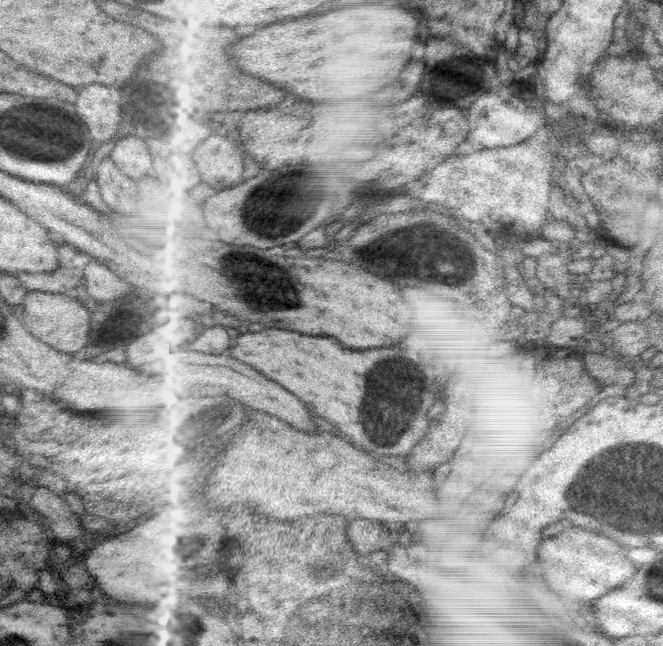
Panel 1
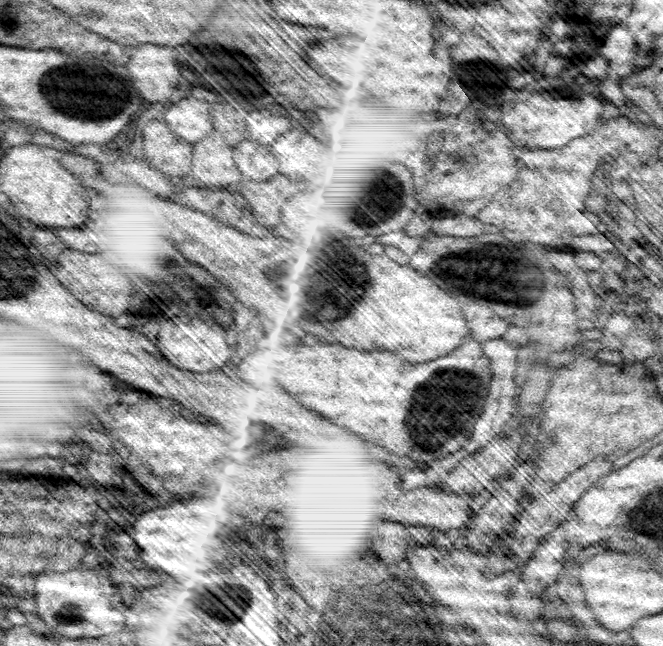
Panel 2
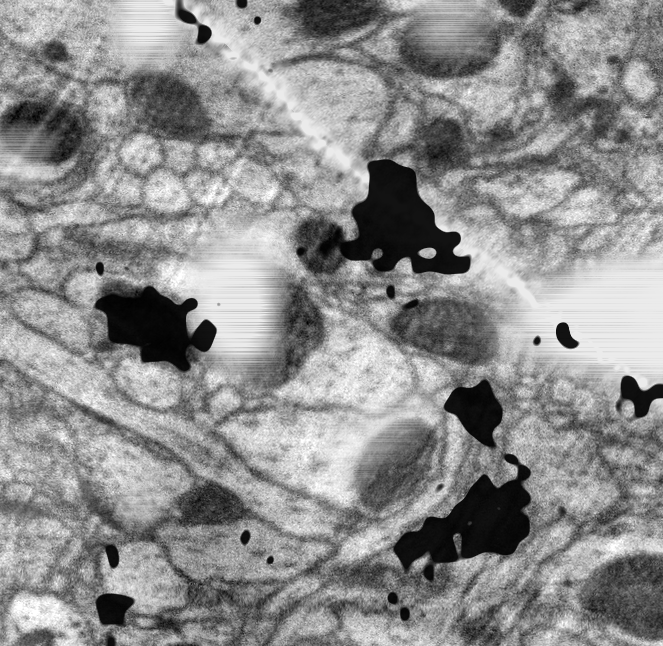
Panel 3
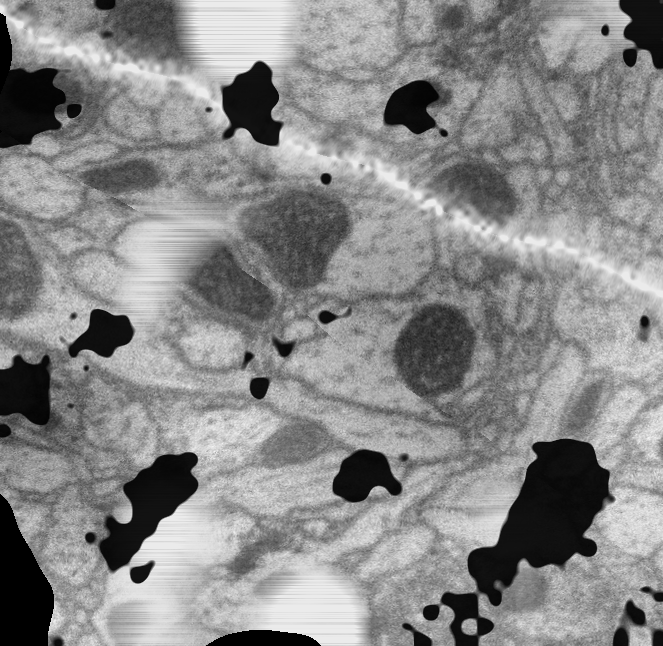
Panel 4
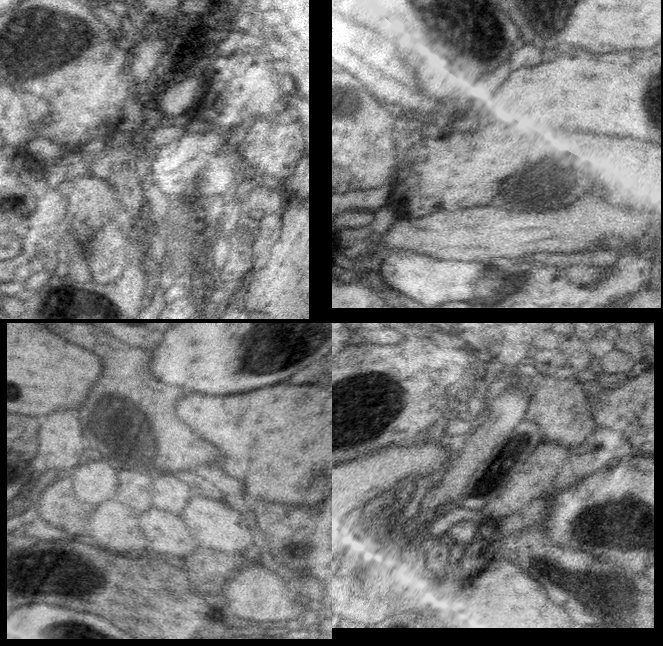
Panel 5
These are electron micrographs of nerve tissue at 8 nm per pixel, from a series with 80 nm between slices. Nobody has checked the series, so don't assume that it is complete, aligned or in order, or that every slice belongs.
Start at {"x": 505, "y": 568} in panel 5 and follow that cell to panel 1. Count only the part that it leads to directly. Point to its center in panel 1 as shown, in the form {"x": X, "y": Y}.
{"x": 577, "y": 567}

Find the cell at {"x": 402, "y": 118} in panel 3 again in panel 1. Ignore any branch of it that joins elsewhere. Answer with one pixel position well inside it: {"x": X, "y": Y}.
{"x": 406, "y": 87}

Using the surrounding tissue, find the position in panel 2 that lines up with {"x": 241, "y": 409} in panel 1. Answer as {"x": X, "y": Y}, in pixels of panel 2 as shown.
{"x": 269, "y": 434}

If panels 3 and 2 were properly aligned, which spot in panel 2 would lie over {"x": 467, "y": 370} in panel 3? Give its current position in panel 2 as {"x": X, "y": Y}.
{"x": 515, "y": 313}

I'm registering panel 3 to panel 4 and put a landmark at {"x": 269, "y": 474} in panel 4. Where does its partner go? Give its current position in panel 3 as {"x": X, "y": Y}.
{"x": 189, "y": 533}

